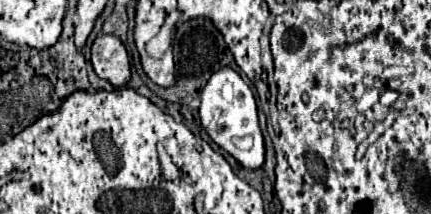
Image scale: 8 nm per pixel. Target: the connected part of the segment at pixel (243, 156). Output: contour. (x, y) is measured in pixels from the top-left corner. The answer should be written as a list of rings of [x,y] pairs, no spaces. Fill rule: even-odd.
[[[223,68],[215,72],[207,86],[201,92],[201,126],[211,136],[211,140],[221,146],[225,152],[229,152],[235,160],[241,162],[247,170],[257,170],[265,164],[265,142],[259,128],[257,118],[257,104],[251,88],[245,84],[245,80],[231,68]],[[241,144],[249,144],[245,150],[241,150]]]

